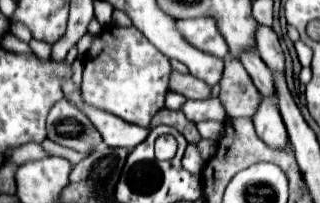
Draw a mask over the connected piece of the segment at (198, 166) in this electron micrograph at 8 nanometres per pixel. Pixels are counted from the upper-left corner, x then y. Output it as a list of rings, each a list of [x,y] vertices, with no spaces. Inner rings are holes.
[[[189,144],[187,150],[185,150],[185,156],[183,156],[183,166],[185,166],[185,170],[189,170],[191,174],[201,174],[203,164],[205,164],[205,162],[203,162],[203,158],[201,158],[201,154],[199,154],[197,144]]]

